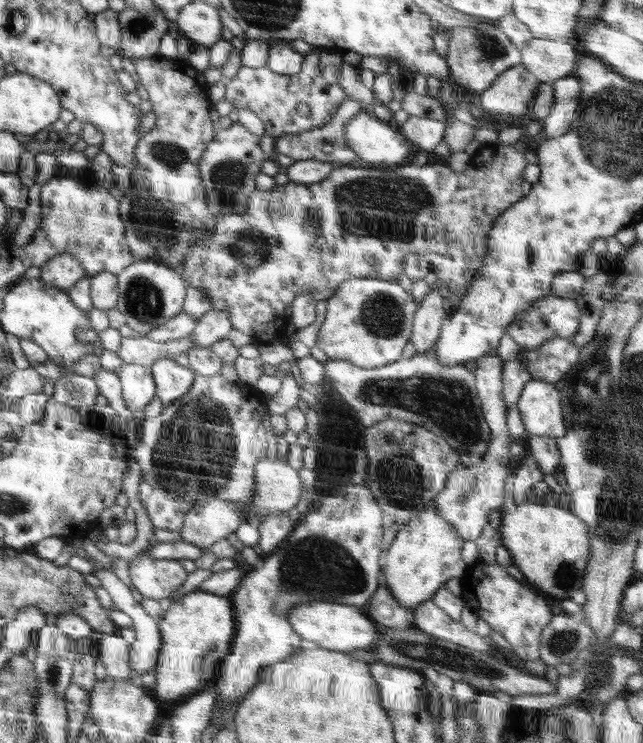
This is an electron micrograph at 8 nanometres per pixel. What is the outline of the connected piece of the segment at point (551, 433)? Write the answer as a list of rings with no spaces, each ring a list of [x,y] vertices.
[[[529,380],[515,405],[521,412],[527,437],[546,436],[558,440],[568,435],[563,420],[561,394],[553,383]]]

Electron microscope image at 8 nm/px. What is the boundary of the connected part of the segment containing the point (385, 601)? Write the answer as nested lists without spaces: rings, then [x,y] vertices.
[[[384,576],[380,577],[379,587],[374,591],[369,602],[368,615],[378,624],[398,630],[414,626],[413,613],[394,598]]]

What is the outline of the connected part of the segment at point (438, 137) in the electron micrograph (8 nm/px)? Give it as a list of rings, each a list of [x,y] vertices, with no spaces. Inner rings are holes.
[[[409,115],[399,131],[408,141],[412,141],[418,150],[431,151],[440,144],[445,133],[445,121]]]

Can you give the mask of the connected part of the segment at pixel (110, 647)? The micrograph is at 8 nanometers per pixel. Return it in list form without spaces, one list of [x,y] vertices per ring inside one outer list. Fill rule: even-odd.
[[[119,633],[98,636],[98,657],[113,679],[130,679],[133,668],[130,664],[130,645]]]

